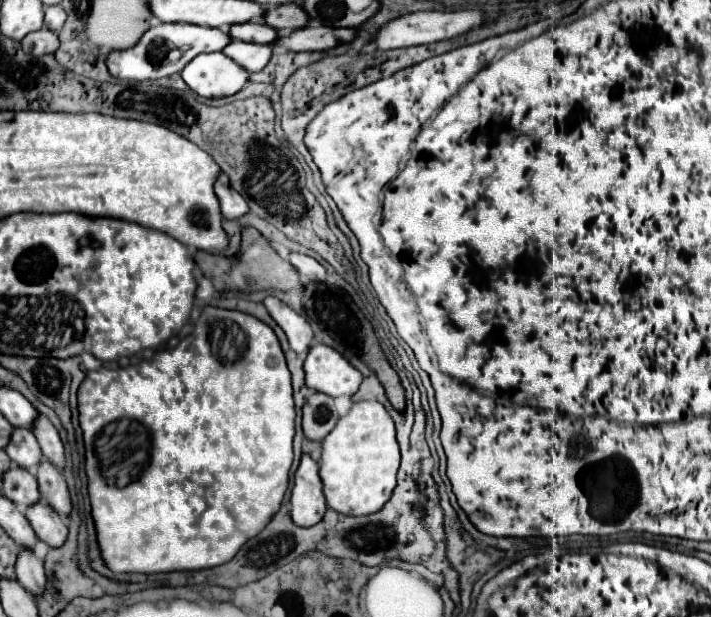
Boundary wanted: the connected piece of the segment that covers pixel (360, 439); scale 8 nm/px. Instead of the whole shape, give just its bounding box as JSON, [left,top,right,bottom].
[321,401,399,515]

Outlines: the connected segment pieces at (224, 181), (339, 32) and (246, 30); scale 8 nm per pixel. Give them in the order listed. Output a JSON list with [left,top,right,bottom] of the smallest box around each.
[[213,173,249,219],[275,25,357,51],[229,23,277,45]]

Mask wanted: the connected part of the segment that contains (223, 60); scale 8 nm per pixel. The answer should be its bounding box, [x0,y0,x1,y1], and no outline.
[181,53,249,99]

